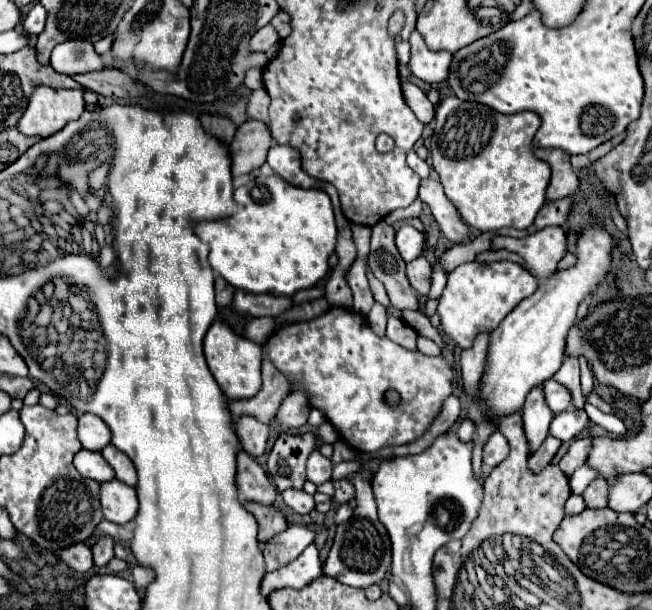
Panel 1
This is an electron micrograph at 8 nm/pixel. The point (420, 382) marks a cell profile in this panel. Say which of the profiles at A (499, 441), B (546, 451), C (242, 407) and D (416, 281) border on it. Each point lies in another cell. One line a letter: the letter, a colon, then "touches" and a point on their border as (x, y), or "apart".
A: apart
B: apart
C: touches (279, 370)
D: apart

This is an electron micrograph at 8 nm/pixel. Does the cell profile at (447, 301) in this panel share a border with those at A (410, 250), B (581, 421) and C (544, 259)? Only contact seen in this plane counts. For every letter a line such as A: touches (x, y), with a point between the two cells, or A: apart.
A: apart
B: apart
C: touches (532, 274)

